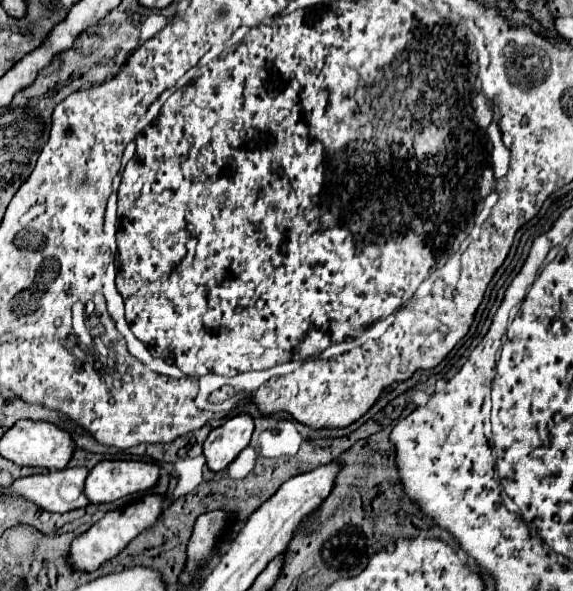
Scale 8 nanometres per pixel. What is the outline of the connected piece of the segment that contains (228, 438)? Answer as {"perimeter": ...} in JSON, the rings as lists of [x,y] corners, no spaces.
{"perimeter":[[[249,413],[235,415],[225,425],[213,429],[203,445],[203,455],[211,471],[223,471],[251,441],[253,417]]]}

